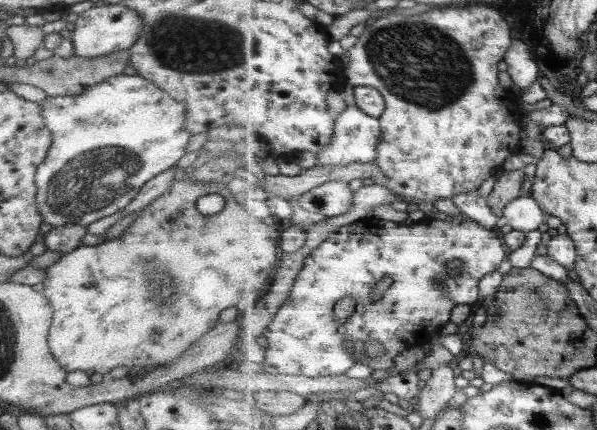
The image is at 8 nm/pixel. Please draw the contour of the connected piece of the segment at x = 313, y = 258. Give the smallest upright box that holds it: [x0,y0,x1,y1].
[257,216,511,378]

